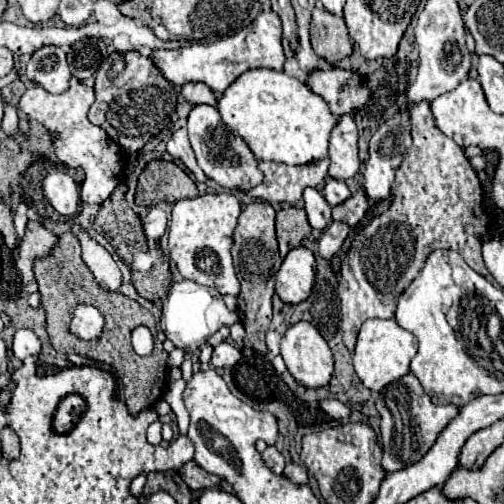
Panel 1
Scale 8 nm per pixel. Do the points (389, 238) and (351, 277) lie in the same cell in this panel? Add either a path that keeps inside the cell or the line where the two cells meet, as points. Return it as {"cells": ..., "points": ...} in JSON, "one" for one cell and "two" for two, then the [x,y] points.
{"cells":"one","points":[[345,264]]}

